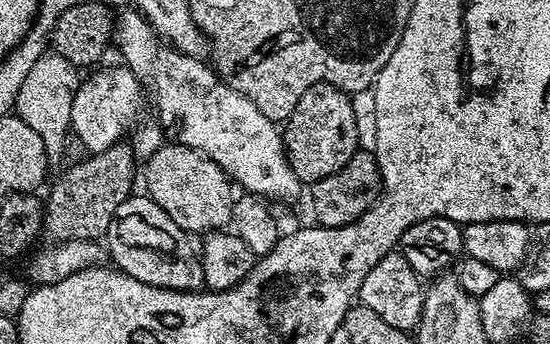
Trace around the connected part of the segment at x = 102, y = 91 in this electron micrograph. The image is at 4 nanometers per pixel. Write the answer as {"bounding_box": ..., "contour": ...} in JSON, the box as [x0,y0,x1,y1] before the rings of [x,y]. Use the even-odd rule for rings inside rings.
{"bounding_box":[70,64,148,153],"contour":[[[123,64],[99,67],[81,81],[72,100],[70,128],[89,153],[103,152],[119,143],[126,131],[138,127],[146,120],[148,100],[142,94],[144,86]]]}

